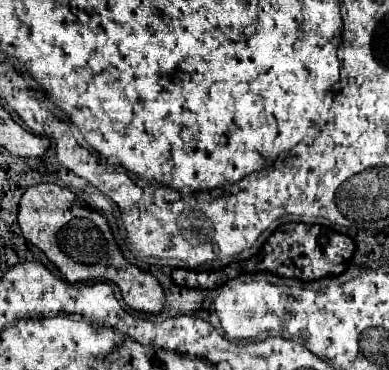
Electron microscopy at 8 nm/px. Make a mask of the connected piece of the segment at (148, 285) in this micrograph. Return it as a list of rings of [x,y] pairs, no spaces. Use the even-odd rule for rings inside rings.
[[[38,184],[28,188],[20,200],[18,226],[24,238],[40,248],[68,282],[106,278],[118,284],[124,302],[132,310],[146,314],[160,314],[164,310],[166,298],[160,282],[152,274],[126,262],[116,246],[106,218],[92,208],[78,206],[76,196],[68,188],[60,188],[56,184]]]

